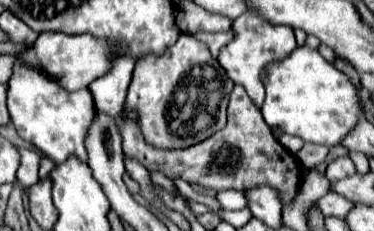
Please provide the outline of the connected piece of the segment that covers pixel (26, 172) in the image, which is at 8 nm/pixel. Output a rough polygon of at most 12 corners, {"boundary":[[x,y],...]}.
{"boundary":[[18,147],[20,167],[16,179],[22,187],[36,183],[38,155]]}

